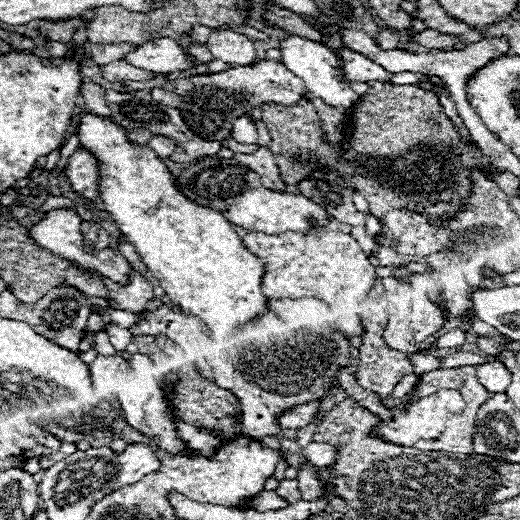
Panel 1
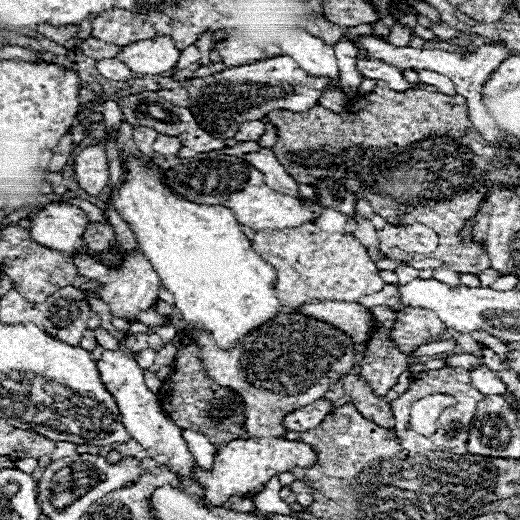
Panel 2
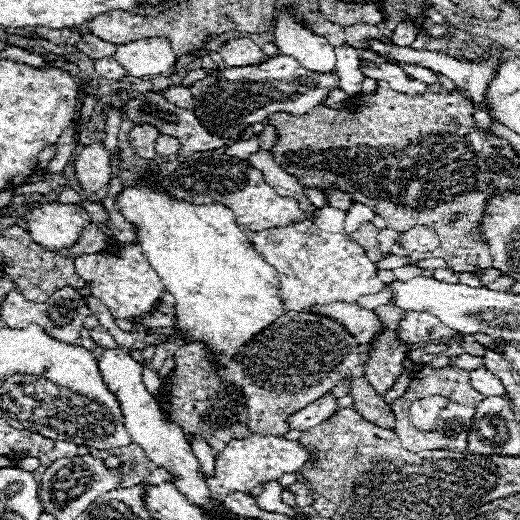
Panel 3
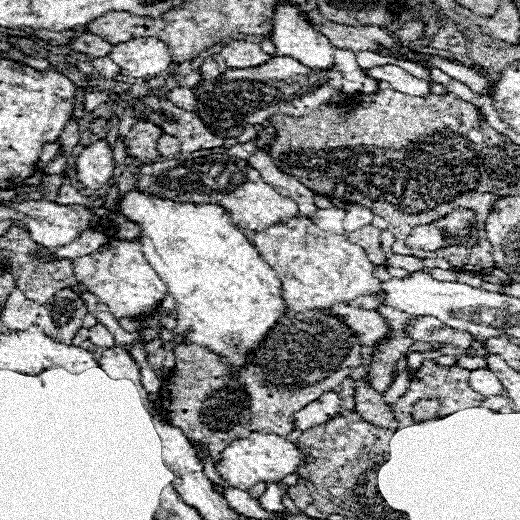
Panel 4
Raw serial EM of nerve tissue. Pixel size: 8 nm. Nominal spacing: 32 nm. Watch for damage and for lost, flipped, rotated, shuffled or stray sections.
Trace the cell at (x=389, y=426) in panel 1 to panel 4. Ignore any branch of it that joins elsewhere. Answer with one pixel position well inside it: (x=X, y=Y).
(x=425, y=411)

